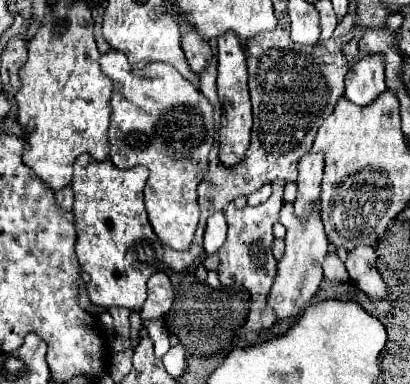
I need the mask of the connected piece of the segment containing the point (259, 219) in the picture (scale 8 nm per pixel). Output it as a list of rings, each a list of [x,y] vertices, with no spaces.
[[[276,181],[274,191],[268,201],[260,203],[258,207],[236,207],[230,203],[226,207],[226,223],[228,223],[228,237],[222,249],[218,251],[220,265],[218,265],[218,279],[222,285],[242,285],[248,293],[252,295],[268,295],[270,287],[276,277],[276,259],[272,255],[272,225],[278,221],[278,213],[284,205],[282,193],[284,193],[284,183]]]

